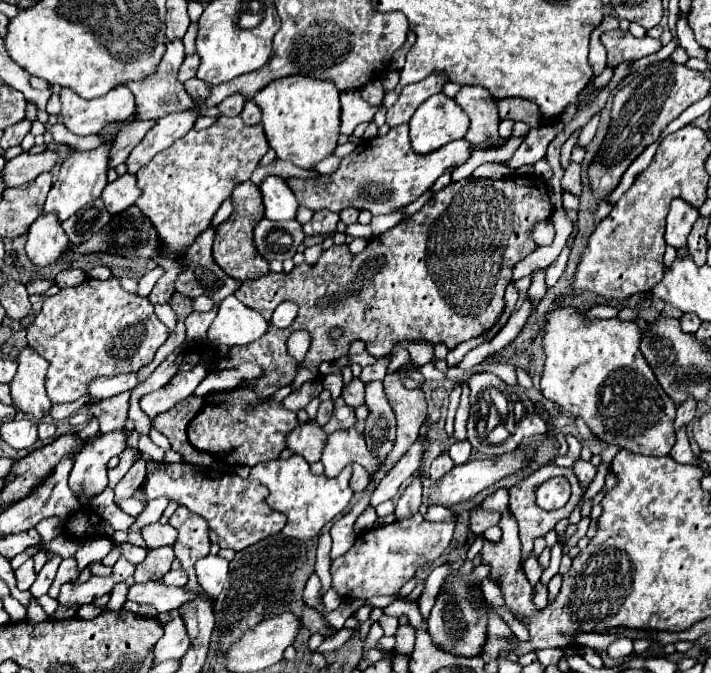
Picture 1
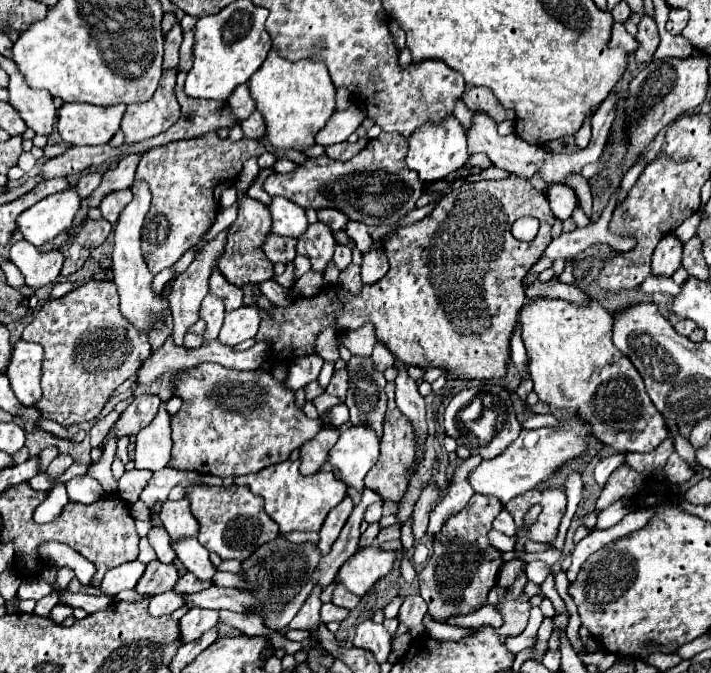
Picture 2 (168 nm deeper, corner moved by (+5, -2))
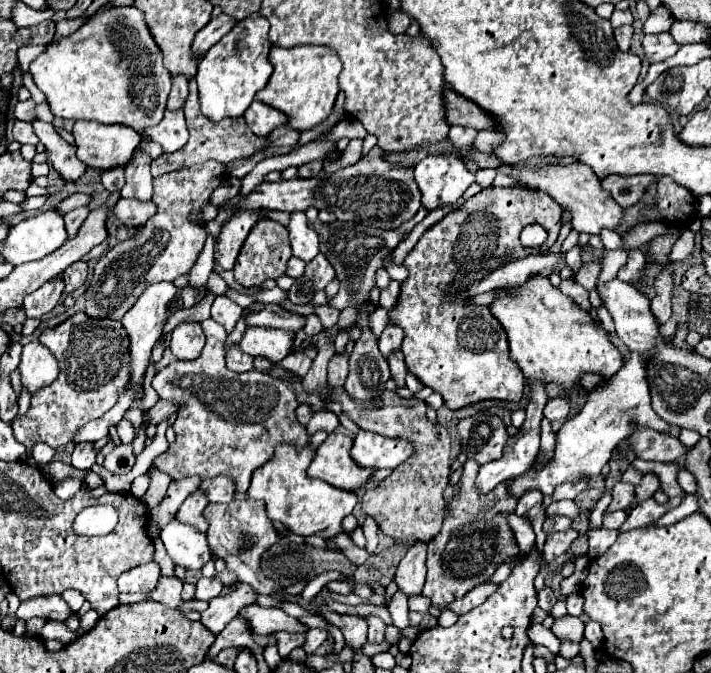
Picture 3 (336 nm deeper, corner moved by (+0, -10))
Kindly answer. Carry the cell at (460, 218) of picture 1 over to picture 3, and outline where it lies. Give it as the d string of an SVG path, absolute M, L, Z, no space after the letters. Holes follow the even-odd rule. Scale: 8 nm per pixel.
M491 186L469 198L461 208L447 214L435 226L431 226L419 238L415 248L407 254L405 268L409 270L409 276L401 282L401 292L397 304L389 310L389 320L391 324L399 326L405 332L403 354L405 354L407 370L415 374L425 386L433 388L433 392L439 392L447 408L457 410L467 404L475 404L479 400L489 400L489 398L519 402L523 396L525 378L523 372L519 370L519 364L511 362L507 334L501 322L493 318L489 306L477 306L463 298L451 300L451 296L443 288L467 288L469 284L489 276L495 268L499 268L499 264L529 256L533 248L523 248L519 242L519 232L527 224L541 224L547 230L549 234L547 242L541 248L537 248L539 254L545 254L557 240L561 228L561 216L563 216L561 206L555 200L551 202L551 198L539 190L527 190L515 186L513 188Z

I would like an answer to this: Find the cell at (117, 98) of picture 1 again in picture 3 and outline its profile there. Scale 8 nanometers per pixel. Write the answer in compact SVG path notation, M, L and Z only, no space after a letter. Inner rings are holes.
M77 120L73 126L77 158L91 168L123 166L133 156L141 136L129 126L103 126L101 122Z

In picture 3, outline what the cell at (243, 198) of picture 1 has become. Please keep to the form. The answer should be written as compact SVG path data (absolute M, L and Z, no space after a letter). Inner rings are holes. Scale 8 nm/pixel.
M261 218L253 228L251 228L251 234L247 238L247 242L243 244L239 256L237 256L237 262L235 262L235 268L233 268L233 274L235 274L235 280L249 288L249 286L261 286L265 280L273 278L277 280L279 276L285 274L285 266L287 266L287 260L291 258L291 246L289 246L289 232L285 226L281 226L279 222L273 222L269 218Z

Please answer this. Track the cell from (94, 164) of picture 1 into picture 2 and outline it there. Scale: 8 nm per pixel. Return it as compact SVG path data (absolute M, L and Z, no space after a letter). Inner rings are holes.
M76 188L64 190L62 194L52 194L34 204L32 208L24 210L18 218L18 232L34 246L42 246L42 242L48 242L54 238L54 234L60 234L70 226L74 214L78 212L80 198Z

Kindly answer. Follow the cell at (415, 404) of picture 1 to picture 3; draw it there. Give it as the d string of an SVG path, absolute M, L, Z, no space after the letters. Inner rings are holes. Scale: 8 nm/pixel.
M329 388L331 400L341 402L343 410L349 414L353 422L357 422L363 430L377 432L389 438L403 438L413 444L415 452L407 462L397 466L389 478L385 478L379 486L369 488L363 496L363 512L373 516L381 530L395 540L415 538L429 542L435 538L443 524L443 492L449 484L449 432L431 424L425 414L425 402L417 398L401 398L397 392L383 392L383 408L381 410L363 410L355 404L345 390Z

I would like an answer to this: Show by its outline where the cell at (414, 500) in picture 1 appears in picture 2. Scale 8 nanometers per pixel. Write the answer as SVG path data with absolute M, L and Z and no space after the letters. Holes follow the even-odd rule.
M398 364L398 376L396 376L396 406L404 416L410 418L412 426L418 432L418 444L424 442L428 436L428 426L426 426L426 408L424 408L424 398L418 392L416 382L408 376L406 366Z

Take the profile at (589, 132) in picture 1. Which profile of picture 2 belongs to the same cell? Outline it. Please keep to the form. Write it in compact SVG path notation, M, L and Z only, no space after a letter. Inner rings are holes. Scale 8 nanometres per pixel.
M572 174L572 176L568 176L568 186L576 192L578 202L580 202L580 208L590 218L592 216L592 196L590 196L590 188L588 188L586 178L582 178L578 174Z

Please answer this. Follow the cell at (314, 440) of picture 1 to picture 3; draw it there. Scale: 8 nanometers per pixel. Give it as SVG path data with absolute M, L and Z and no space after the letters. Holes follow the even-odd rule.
M329 434L327 440L317 448L315 458L307 470L311 478L321 478L337 488L343 490L359 490L367 484L371 476L371 468L359 468L351 456L349 450L353 446L353 438L347 434Z

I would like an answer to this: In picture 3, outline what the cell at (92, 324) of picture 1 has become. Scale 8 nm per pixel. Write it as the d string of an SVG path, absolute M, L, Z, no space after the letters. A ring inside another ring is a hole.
M77 312L65 322L45 328L39 334L39 342L53 352L61 372L51 386L31 396L29 412L11 422L15 438L27 446L27 452L35 442L45 442L53 448L73 442L79 428L109 412L131 382L129 338L119 320L91 318L85 312Z

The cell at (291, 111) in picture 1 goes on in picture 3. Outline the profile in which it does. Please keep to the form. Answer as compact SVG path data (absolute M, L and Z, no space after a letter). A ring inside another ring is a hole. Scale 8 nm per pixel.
M273 46L269 60L273 64L273 76L267 86L257 94L257 100L287 114L287 126L299 132L307 132L329 118L337 98L337 76L341 72L339 58L323 46Z

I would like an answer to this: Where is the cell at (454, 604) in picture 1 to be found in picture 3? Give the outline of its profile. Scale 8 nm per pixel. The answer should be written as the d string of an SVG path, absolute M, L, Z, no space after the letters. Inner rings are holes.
M475 460L465 462L461 478L461 492L449 502L451 514L443 522L441 534L429 542L427 550L427 580L423 596L431 598L431 604L439 610L447 610L453 600L463 598L475 586L489 582L497 566L517 554L513 530L507 524L507 514L515 510L517 500L507 494L507 484L499 484L489 494L479 494L475 488L475 474L479 464Z

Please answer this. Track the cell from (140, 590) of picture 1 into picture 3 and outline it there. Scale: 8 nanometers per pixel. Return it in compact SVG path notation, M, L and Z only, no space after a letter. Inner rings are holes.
M259 604L247 606L247 610L241 610L237 616L245 618L245 622L251 626L255 634L273 634L279 630L287 632L305 632L307 626L303 626L297 618L287 616L279 608L263 608Z

